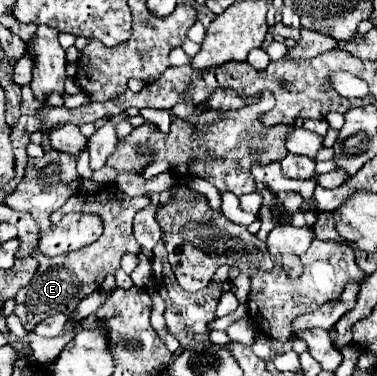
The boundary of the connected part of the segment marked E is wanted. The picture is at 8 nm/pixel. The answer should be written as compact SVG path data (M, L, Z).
M112 184L102 188L102 192L84 196L84 202L90 202L92 204L90 212L96 212L102 218L104 232L94 244L84 246L80 252L74 252L72 256L44 258L44 254L38 254L38 250L34 250L32 256L38 260L38 270L32 282L16 294L16 316L20 318L26 330L32 330L38 322L52 314L70 314L84 296L102 286L104 276L114 274L118 270L120 258L124 254L140 252L140 244L132 234L132 220L140 210L150 206L148 196L130 198L116 184Z

